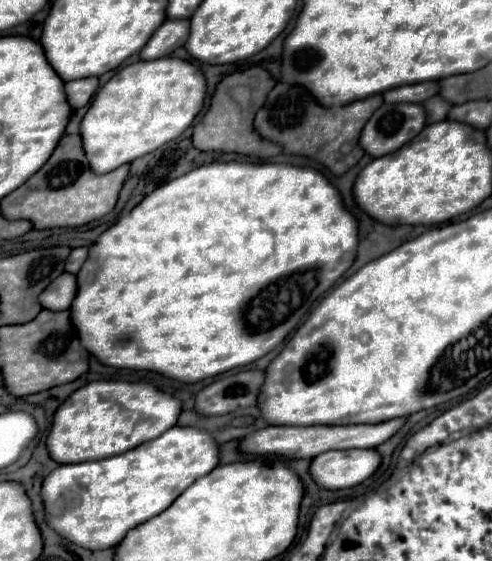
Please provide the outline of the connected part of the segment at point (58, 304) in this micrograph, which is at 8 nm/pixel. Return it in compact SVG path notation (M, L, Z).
M61 273L39 295L39 301L41 301L41 305L45 309L63 311L63 309L69 309L71 307L75 295L77 295L77 275L73 275L73 273Z

